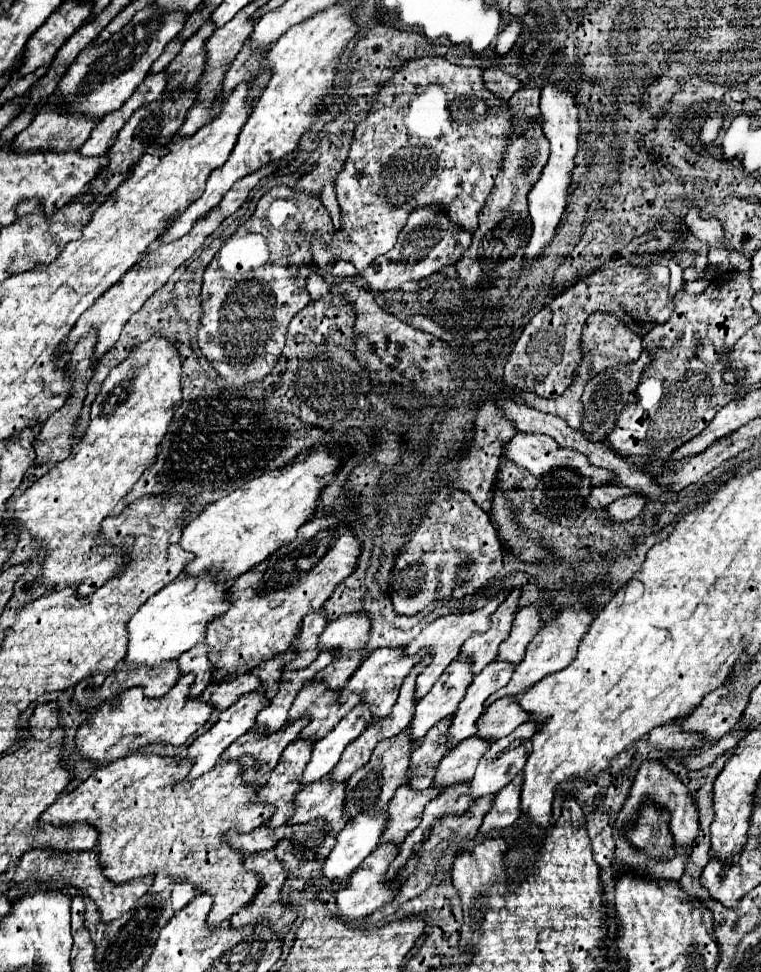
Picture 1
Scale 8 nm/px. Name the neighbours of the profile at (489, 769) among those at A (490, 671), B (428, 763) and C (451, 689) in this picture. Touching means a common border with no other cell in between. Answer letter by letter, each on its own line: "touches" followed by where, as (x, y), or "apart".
A: apart
B: apart
C: apart

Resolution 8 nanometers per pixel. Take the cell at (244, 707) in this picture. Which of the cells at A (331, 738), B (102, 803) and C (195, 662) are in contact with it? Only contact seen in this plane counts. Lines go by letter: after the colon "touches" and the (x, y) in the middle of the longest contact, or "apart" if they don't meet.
A: apart
B: touches (201, 774)
C: apart

